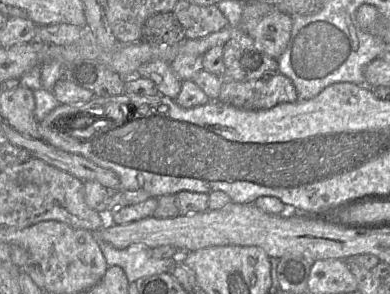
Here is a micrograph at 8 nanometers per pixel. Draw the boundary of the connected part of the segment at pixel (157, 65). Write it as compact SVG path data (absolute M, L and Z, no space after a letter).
M153 60L142 64L137 75L152 80L159 91L159 94L175 99L182 86L182 81L174 73L171 63Z

